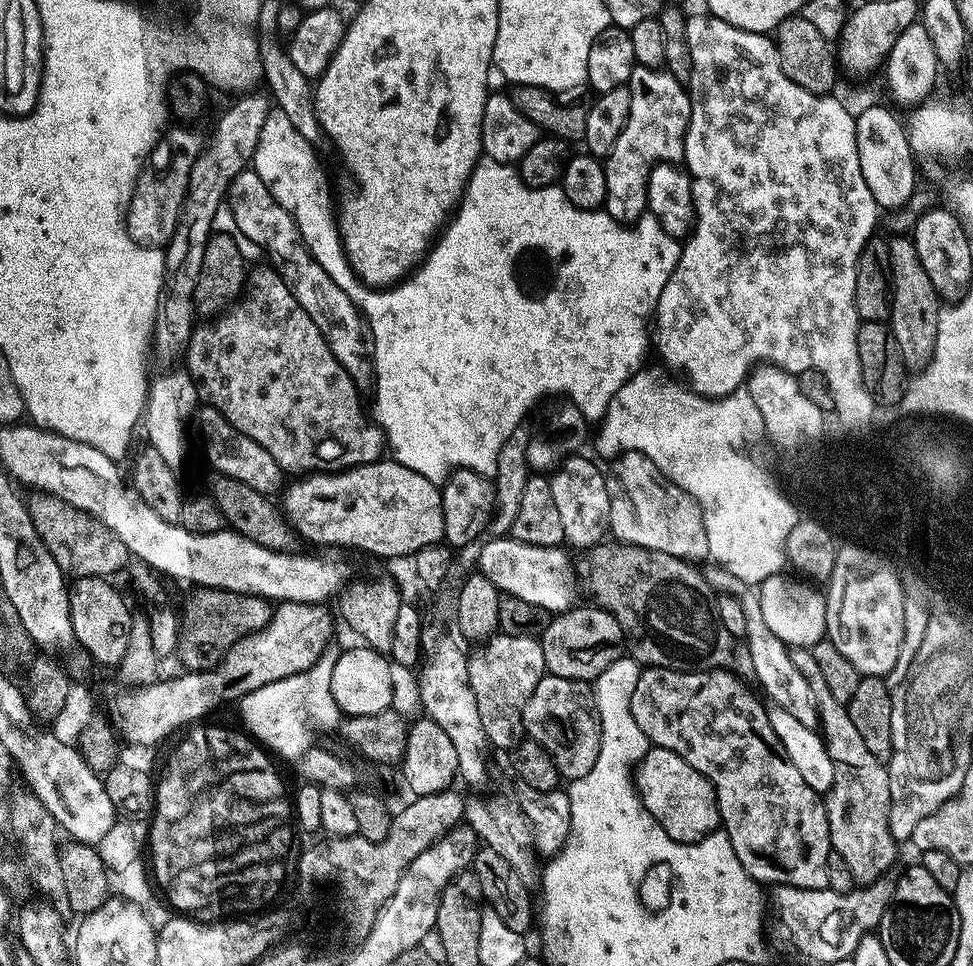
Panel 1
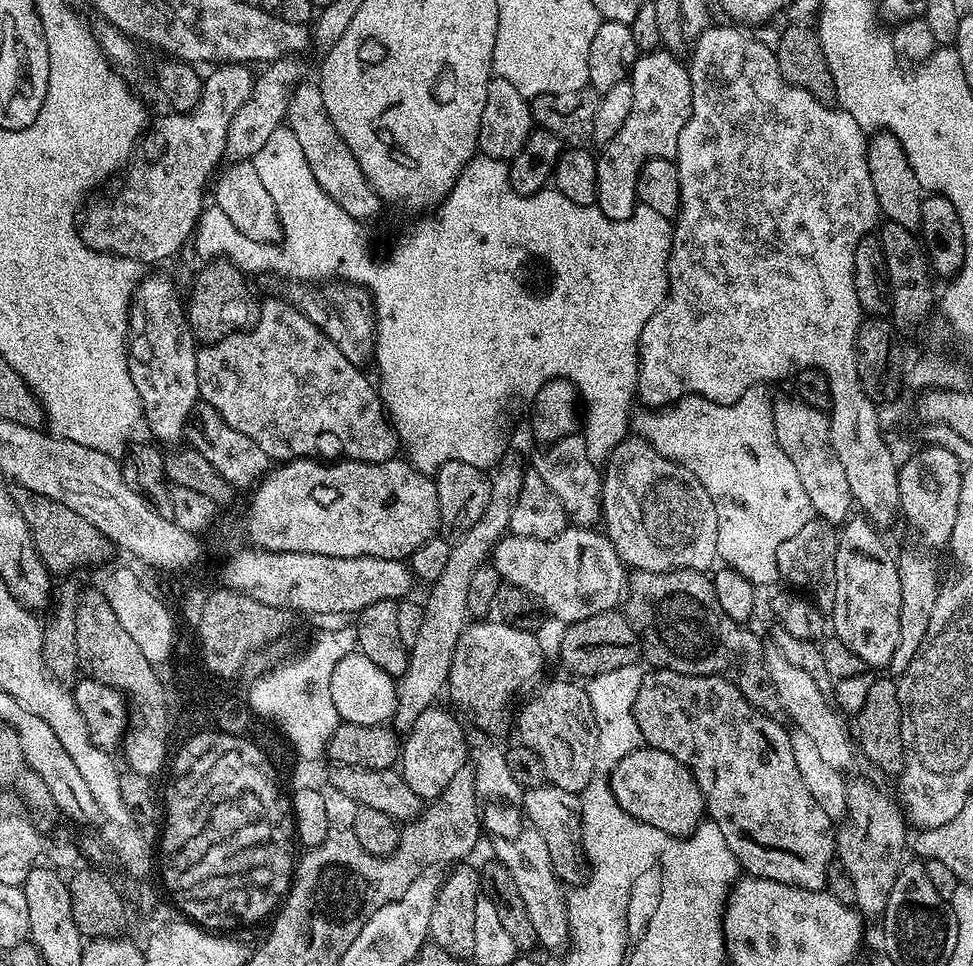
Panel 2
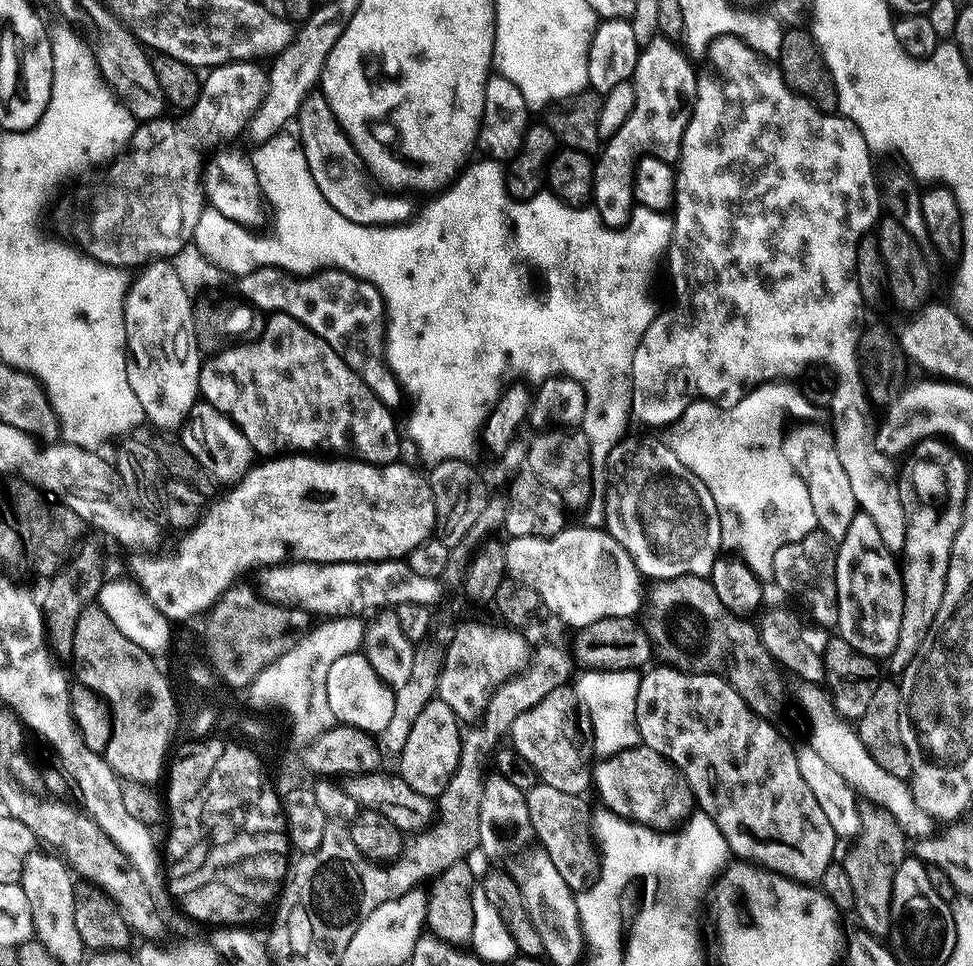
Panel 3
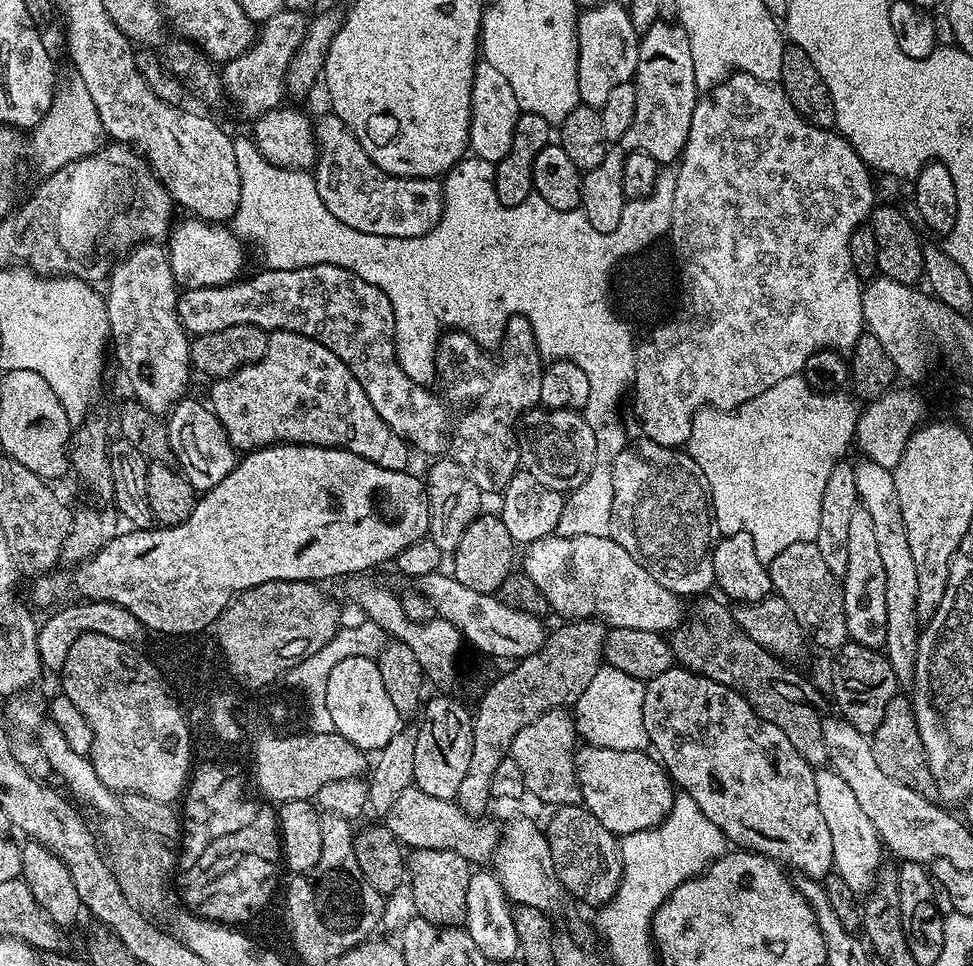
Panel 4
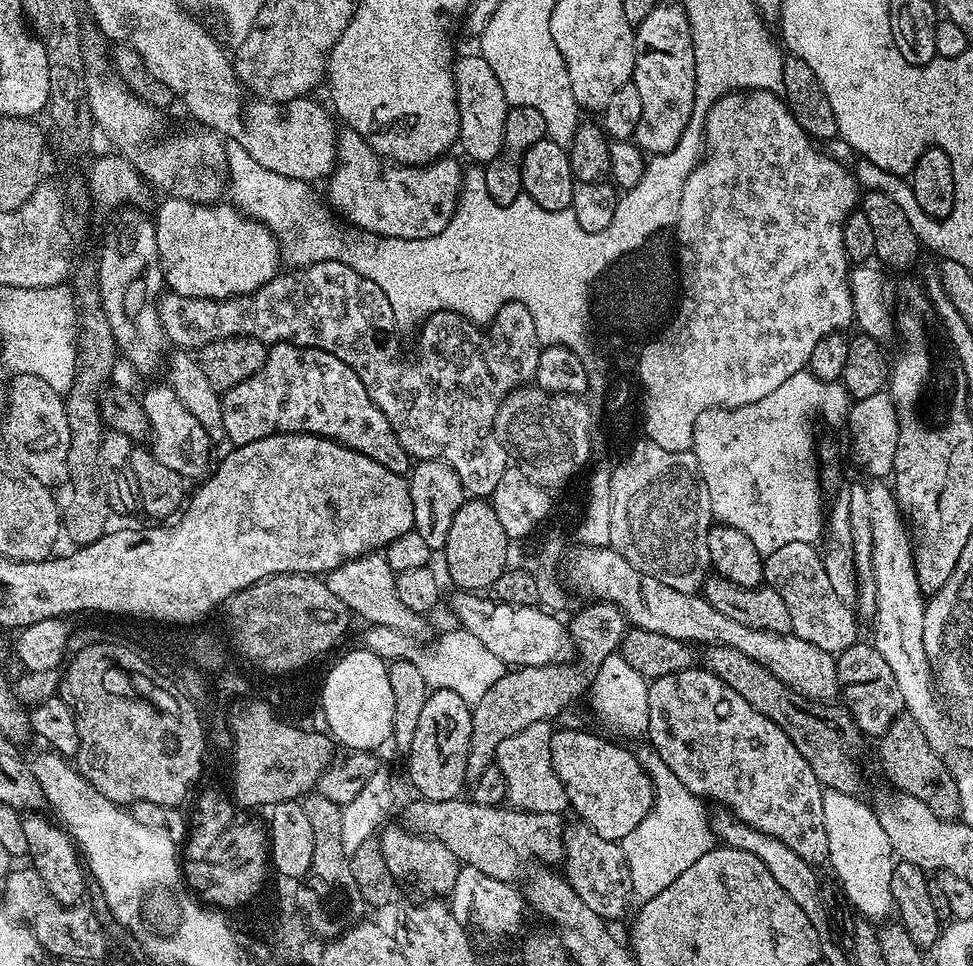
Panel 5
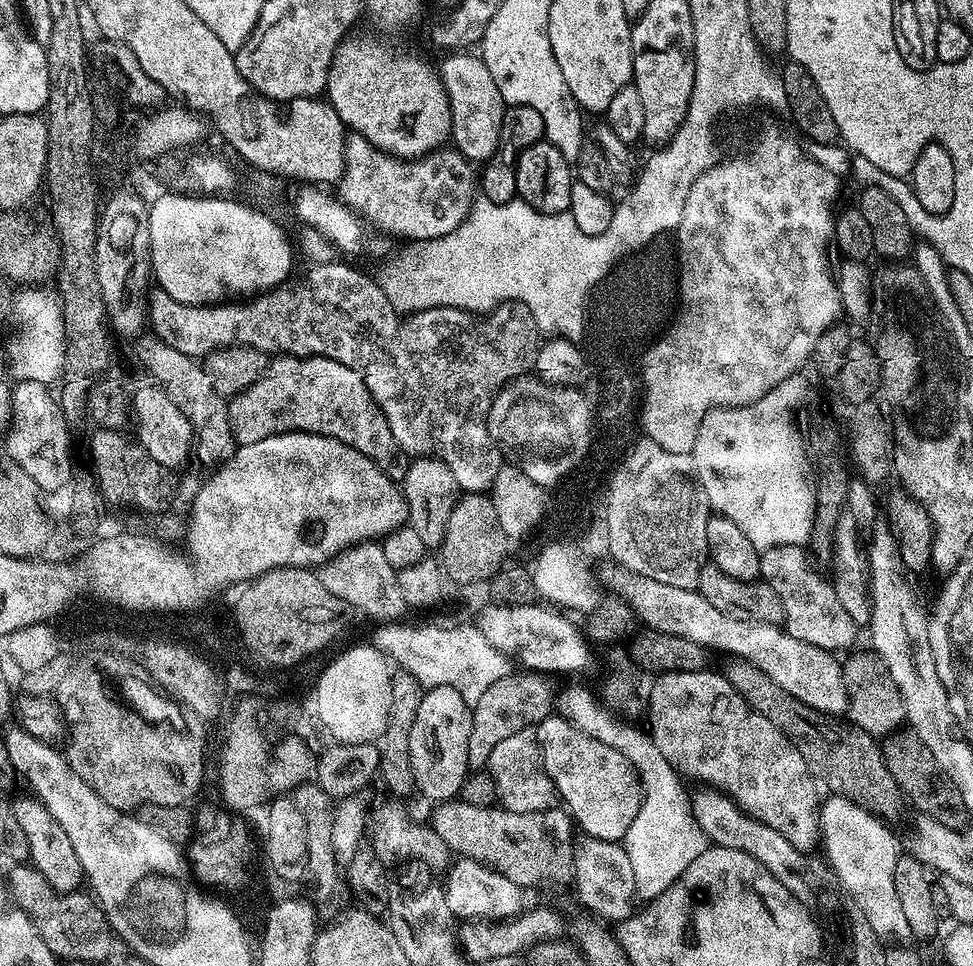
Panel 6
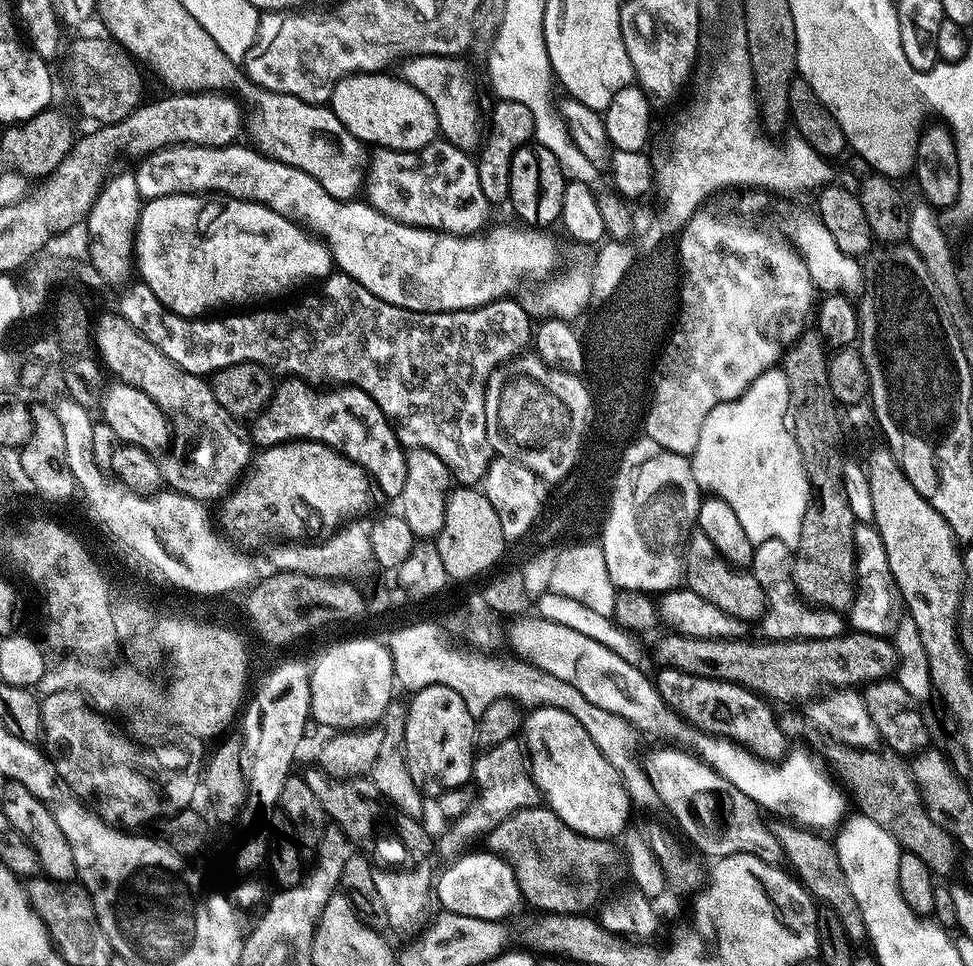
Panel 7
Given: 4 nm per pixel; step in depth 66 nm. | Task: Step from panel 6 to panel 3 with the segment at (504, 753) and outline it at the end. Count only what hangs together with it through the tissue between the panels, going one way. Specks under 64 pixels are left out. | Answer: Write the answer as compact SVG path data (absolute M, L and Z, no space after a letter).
M565 686L550 690L550 694L546 694L546 698L542 698L542 702L538 702L538 706L534 706L526 714L518 714L518 718L512 723L510 733L510 741L512 740L512 742L510 744L516 755L533 769L539 783L554 786L554 790L563 790L566 794L584 796L587 793L587 788L589 791L592 784L592 768L590 760L588 764L587 754L584 753L586 732L582 724L582 729L580 729L580 724L576 721L576 708L578 709L578 697L575 687Z

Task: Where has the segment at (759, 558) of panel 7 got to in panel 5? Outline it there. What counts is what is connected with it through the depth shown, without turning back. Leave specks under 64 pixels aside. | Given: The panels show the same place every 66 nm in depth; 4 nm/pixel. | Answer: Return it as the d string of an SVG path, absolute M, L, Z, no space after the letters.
M790 542L780 550L772 551L764 559L763 576L764 584L776 590L785 602L793 635L836 656L859 641L859 619L855 611L836 595L824 569L821 553L815 545Z

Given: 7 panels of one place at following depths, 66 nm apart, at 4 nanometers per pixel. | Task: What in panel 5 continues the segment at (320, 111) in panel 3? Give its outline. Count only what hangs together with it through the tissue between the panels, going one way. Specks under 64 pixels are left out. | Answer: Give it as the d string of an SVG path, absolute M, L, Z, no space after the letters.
M341 127L336 133L336 168L326 180L328 200L361 232L414 240L434 238L454 218L464 186L462 164L448 159L423 166L389 166L353 128Z

